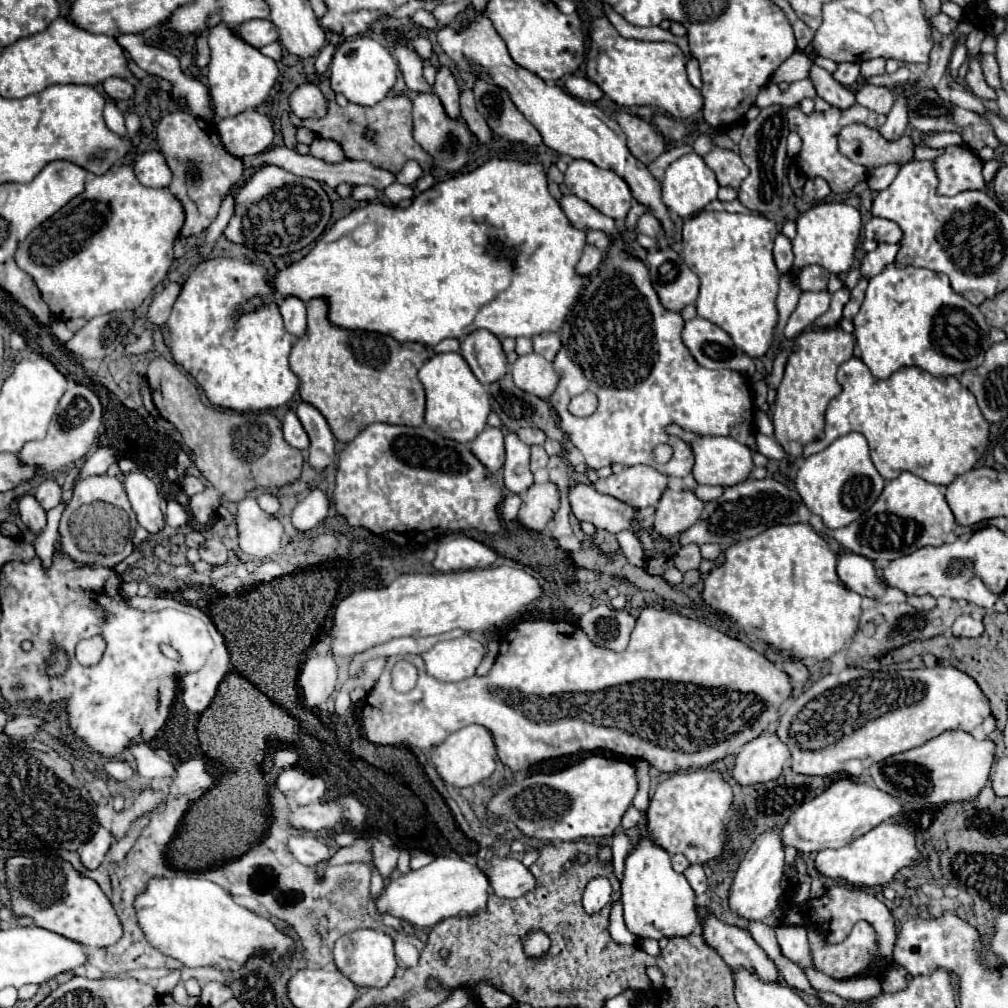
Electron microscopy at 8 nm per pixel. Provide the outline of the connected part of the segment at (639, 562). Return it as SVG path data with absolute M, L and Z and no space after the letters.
M630 530L620 532L616 538L618 538L618 544L620 544L622 554L626 556L626 560L628 560L632 566L644 566L644 560L646 560L646 558L644 558L644 550L642 550L638 538L636 538Z

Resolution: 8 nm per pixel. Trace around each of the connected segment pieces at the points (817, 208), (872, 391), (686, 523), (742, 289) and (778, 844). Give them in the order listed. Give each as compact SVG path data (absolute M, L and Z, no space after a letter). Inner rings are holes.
M820 202L798 216L796 228L798 228L798 234L792 240L796 268L818 264L836 276L850 270L854 262L854 252L860 240L860 228L862 228L860 212L856 208L840 202Z
M850 358L838 368L838 382L842 386L842 392L828 404L824 436L816 442L810 442L804 448L802 456L824 450L824 446L832 444L838 436L844 436L848 432L860 432L866 436L872 452L872 462L884 480L892 480L900 472L908 470L926 482L948 486L950 482L954 482L956 476L974 468L974 464L982 458L986 450L990 424L980 414L974 394L964 388L954 376L936 378L918 366L904 366L896 370L890 378L878 380L872 376L868 366L862 364L860 358Z
M664 490L654 516L654 532L662 538L676 538L688 530L704 510L706 502L700 500L692 490Z
M698 212L684 220L682 226L684 262L700 278L700 296L696 300L698 316L728 332L732 342L750 358L764 356L774 340L780 280L772 258L776 234L776 224L762 214Z
M770 830L756 836L744 860L740 862L734 882L730 886L730 908L742 918L748 916L748 920L762 920L764 924L776 928L784 914L782 910L784 890L780 886L782 874L784 874L784 844L780 834L776 830Z

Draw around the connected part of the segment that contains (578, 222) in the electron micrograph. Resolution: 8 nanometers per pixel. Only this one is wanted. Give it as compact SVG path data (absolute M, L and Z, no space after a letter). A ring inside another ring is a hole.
M564 194L560 198L560 206L562 206L564 214L568 216L568 220L572 222L572 226L576 226L580 230L604 230L612 236L618 234L618 228L612 218L604 216L602 212L598 212L596 208L592 208L588 202L580 200L574 194Z

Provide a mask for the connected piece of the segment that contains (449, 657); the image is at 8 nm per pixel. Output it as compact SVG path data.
M466 634L456 640L438 642L420 656L428 676L436 676L440 682L460 682L474 676L484 658L484 646Z

